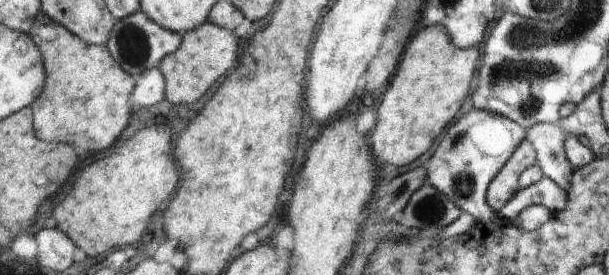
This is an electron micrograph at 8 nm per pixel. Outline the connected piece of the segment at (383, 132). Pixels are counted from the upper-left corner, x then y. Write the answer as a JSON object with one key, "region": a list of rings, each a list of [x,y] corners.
{"region":[[[424,26],[410,41],[398,74],[390,85],[382,104],[378,107],[378,123],[368,135],[372,141],[372,151],[378,161],[402,167],[424,155],[432,141],[452,123],[464,97],[470,89],[470,79],[476,69],[476,59],[480,51],[476,46],[458,49],[448,37],[444,27]]]}

